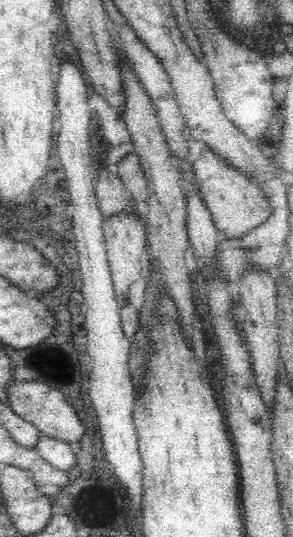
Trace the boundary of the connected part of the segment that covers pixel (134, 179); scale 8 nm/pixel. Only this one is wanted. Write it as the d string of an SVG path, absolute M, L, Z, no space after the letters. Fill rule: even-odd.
M130 152L117 163L117 176L137 203L148 200L148 186L143 167L135 152Z

